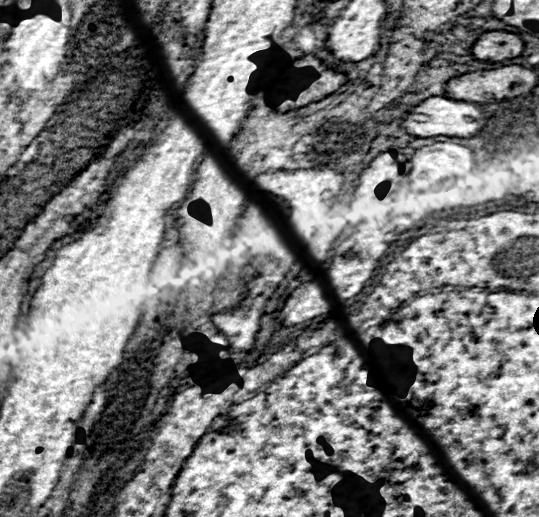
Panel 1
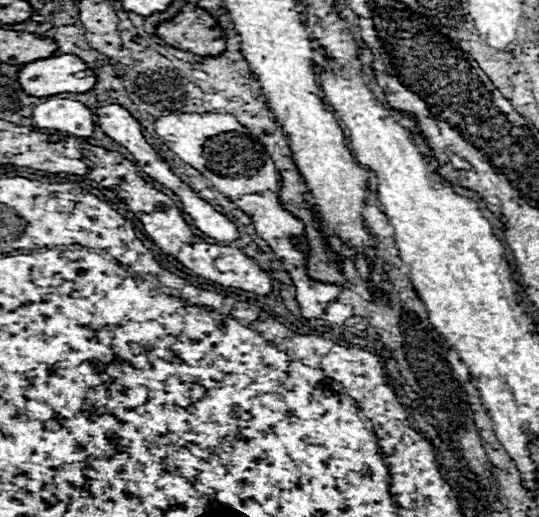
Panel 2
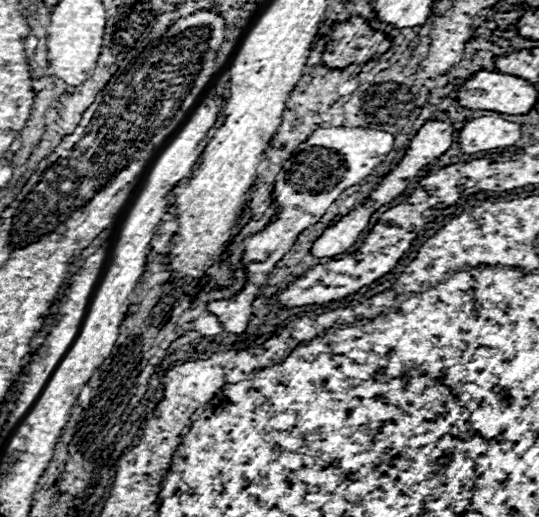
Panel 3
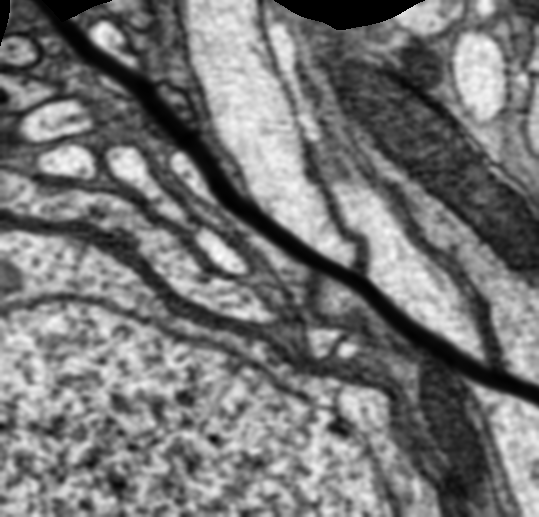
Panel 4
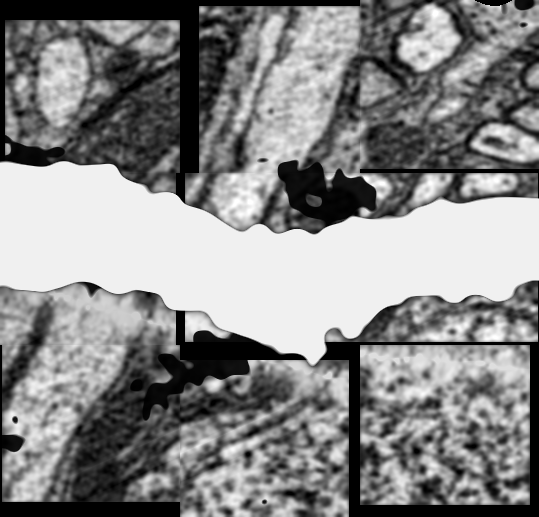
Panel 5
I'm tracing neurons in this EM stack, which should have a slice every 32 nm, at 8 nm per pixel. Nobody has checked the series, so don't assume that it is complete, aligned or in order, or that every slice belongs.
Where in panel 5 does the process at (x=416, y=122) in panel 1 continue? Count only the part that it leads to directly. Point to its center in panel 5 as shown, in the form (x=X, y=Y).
(x=507, y=141)

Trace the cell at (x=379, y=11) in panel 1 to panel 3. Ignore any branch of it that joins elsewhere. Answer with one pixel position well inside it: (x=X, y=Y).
(x=406, y=0)

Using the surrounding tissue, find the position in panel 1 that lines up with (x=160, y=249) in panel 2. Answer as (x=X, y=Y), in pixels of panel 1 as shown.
(x=357, y=296)

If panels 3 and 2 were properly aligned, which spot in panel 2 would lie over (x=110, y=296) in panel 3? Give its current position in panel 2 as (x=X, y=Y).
(x=434, y=281)

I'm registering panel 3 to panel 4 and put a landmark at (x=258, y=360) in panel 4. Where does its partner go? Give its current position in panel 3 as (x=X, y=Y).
(x=305, y=338)

